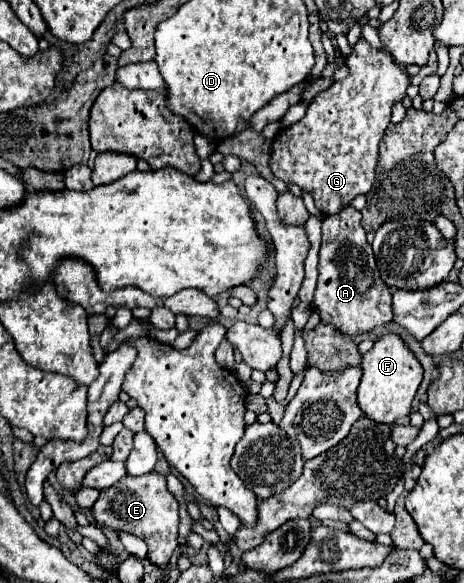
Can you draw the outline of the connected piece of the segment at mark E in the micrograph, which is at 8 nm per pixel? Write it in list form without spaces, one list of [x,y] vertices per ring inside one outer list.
[[[158,472],[144,476],[124,476],[114,486],[100,492],[100,498],[92,506],[92,516],[100,528],[114,532],[128,532],[142,538],[148,544],[146,560],[154,566],[166,566],[172,552],[178,548],[178,500],[166,488],[166,478]]]

